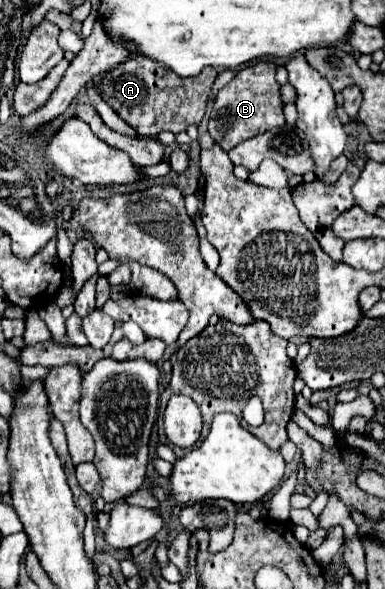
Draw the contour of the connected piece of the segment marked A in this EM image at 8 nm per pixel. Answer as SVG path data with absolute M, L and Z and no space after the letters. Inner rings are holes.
M131 57L101 77L97 89L101 95L109 95L113 111L129 123L141 137L155 137L161 131L181 133L191 125L199 125L205 115L205 105L211 95L211 87L217 79L217 69L203 69L199 77L183 81L169 69L159 69L155 61L147 57Z

